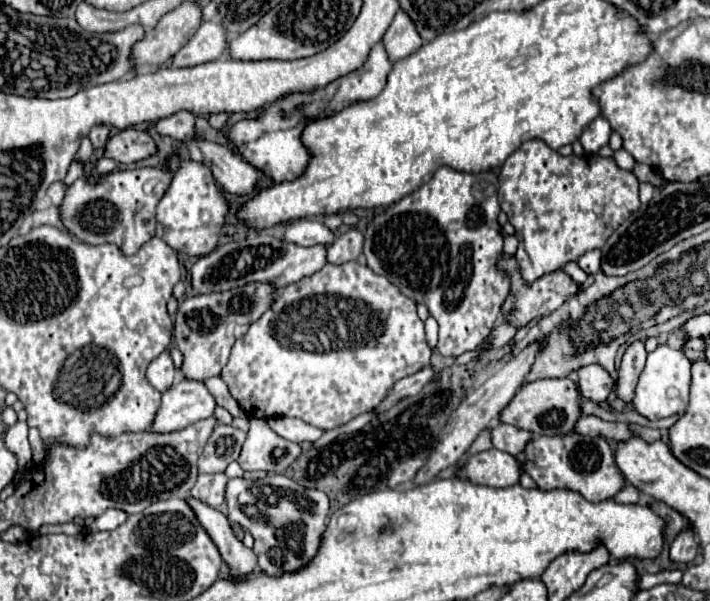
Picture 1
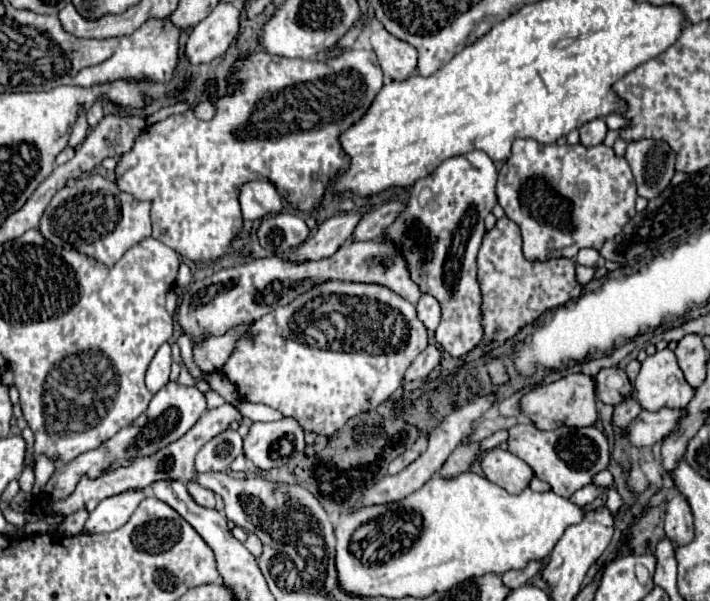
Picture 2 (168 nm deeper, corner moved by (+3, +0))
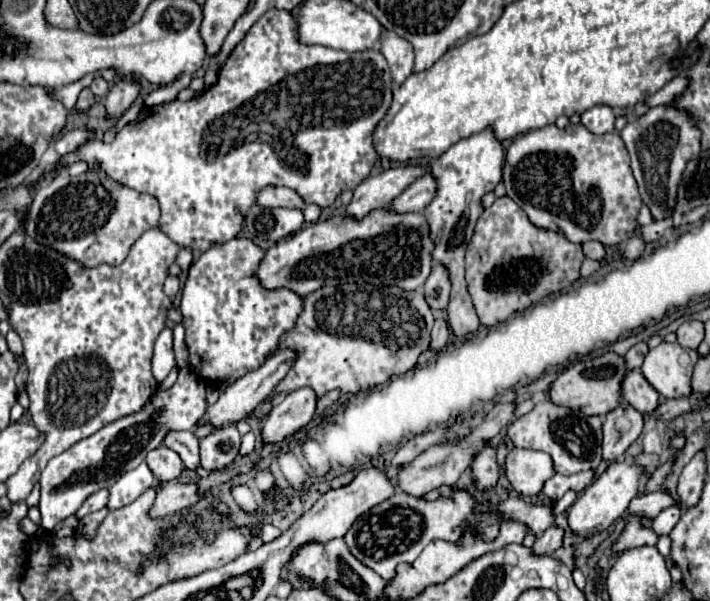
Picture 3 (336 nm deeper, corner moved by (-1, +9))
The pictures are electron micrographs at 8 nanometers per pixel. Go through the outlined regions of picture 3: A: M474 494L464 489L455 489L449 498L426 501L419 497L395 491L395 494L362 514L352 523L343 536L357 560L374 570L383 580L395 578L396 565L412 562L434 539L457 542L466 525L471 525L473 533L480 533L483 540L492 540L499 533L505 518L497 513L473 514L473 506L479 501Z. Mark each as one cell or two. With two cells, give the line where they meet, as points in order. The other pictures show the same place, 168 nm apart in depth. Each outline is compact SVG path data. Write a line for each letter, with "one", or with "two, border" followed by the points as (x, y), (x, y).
A: one

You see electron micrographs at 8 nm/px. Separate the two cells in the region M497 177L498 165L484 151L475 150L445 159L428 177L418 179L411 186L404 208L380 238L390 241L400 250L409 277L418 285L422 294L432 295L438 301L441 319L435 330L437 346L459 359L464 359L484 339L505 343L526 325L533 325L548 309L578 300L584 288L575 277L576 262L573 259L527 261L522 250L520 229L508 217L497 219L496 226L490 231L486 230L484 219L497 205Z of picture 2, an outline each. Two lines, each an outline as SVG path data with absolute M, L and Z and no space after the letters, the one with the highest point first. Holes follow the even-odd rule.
M475 150L445 159L428 177L418 179L414 186L411 186L404 208L393 223L386 227L380 238L390 241L400 250L400 255L406 261L409 277L418 285L422 294L432 295L438 301L441 319L435 330L437 346L459 359L464 359L485 339L481 322L481 288L477 255L487 231L484 219L497 205L497 177L498 165L492 162L484 151Z
M503 216L497 219L492 230L486 231L477 255L481 288L481 322L486 341L503 344L512 339L526 325L552 310L578 300L583 285L575 277L575 260L559 258L530 262L522 250L522 238L518 225Z

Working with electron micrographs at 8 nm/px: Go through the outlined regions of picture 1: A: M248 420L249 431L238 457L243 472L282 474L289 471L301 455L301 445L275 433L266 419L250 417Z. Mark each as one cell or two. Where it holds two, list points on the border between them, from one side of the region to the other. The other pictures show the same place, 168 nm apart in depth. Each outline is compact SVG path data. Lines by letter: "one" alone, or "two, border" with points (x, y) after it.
A: one

